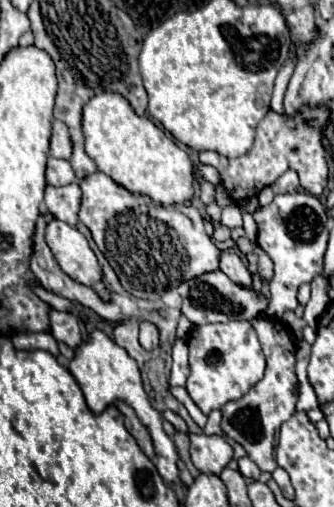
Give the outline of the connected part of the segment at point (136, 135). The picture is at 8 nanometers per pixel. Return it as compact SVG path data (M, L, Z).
M103 92L87 102L83 108L83 134L89 158L131 194L149 196L163 206L183 204L193 198L193 164L189 154L149 118L139 118L121 94Z

